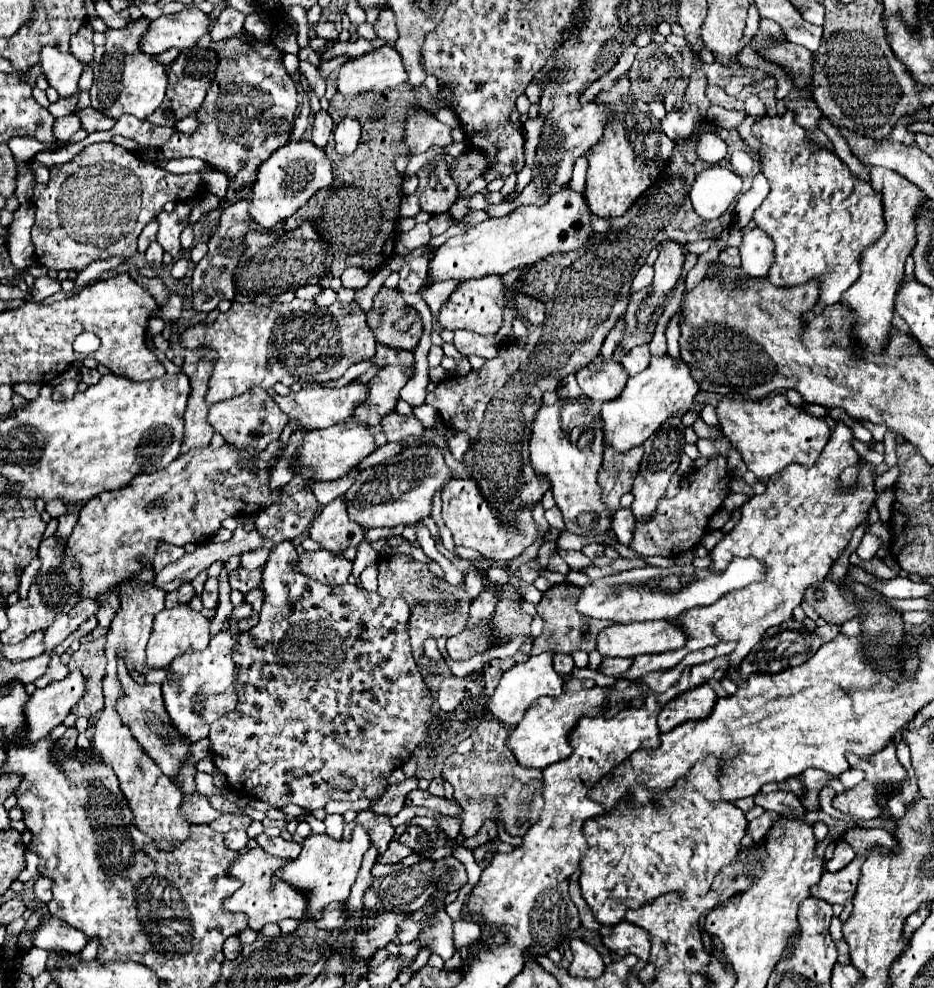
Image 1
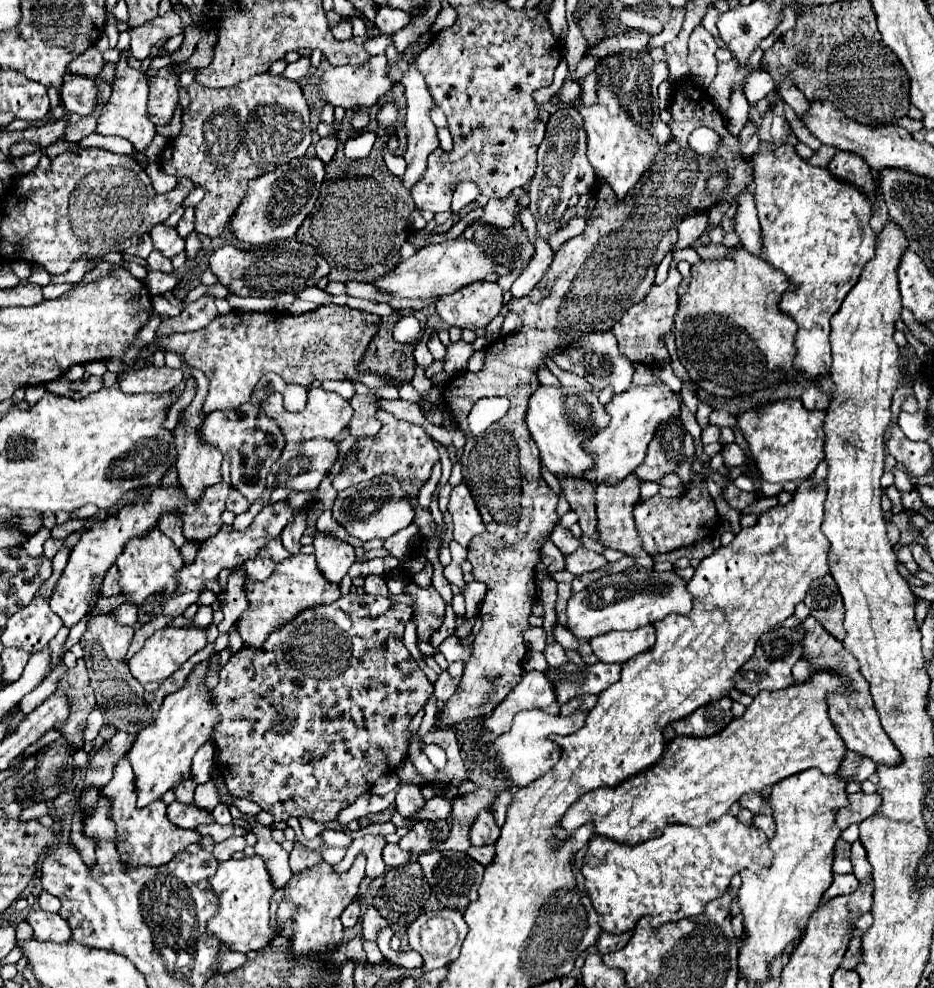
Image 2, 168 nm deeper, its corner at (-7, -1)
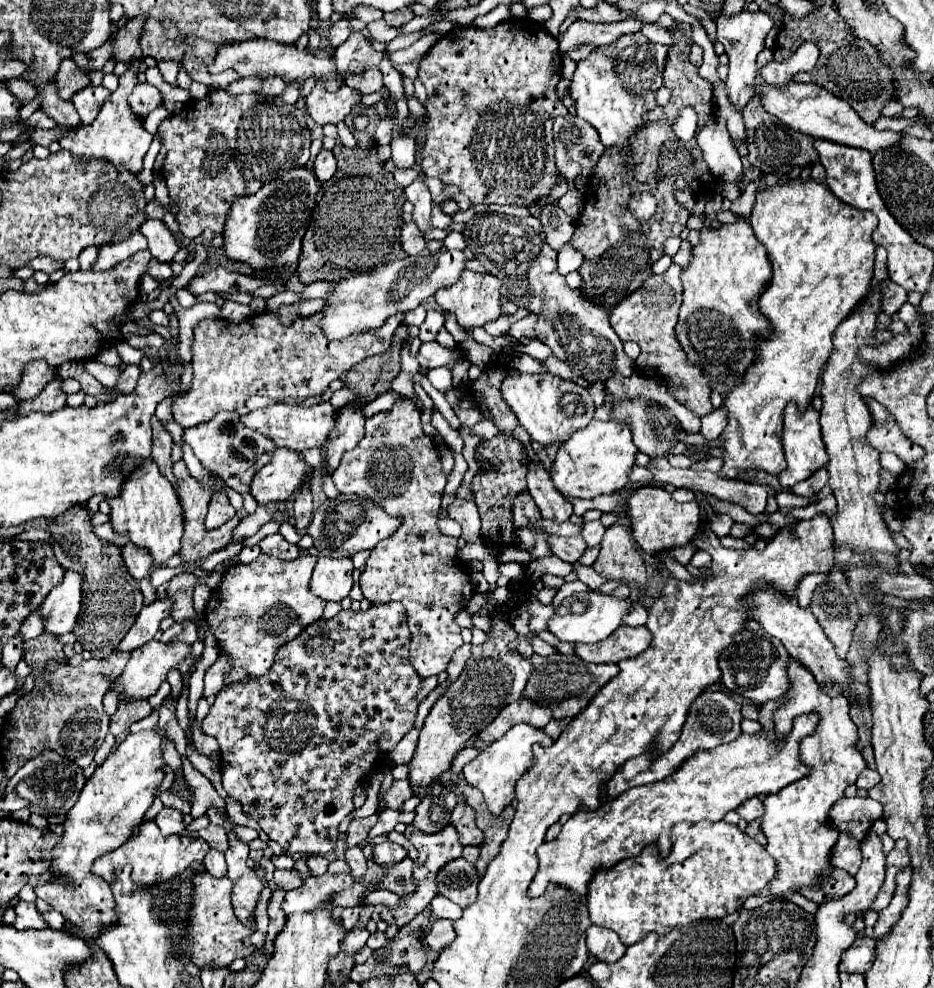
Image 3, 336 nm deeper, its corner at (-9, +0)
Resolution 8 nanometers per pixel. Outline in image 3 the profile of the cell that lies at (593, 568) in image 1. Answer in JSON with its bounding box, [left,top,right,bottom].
[548,535,586,563]

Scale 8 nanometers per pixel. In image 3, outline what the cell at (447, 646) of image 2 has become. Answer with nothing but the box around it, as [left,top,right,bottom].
[446,643,472,681]

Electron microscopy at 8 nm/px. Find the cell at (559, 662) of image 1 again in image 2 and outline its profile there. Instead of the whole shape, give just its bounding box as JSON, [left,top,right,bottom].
[544,644,568,668]

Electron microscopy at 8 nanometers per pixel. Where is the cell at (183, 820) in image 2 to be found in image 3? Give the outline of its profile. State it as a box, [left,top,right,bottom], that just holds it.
[156,809,184,835]

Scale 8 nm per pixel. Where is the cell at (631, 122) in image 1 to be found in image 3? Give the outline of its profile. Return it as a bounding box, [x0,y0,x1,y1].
[570,33,668,147]

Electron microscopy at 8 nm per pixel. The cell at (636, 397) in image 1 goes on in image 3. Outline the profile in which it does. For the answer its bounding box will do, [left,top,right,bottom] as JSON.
[552,421,636,499]

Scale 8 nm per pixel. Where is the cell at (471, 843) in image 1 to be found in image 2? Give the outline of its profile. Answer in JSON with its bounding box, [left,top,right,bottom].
[470,810,500,846]

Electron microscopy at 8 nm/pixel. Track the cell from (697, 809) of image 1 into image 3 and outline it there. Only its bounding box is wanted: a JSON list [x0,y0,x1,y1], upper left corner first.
[588,821,776,945]

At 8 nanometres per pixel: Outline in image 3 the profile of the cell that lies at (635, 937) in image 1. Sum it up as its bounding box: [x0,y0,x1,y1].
[588,925,626,961]

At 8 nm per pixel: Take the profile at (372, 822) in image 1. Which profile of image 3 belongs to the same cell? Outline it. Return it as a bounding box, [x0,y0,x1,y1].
[282,845,384,915]

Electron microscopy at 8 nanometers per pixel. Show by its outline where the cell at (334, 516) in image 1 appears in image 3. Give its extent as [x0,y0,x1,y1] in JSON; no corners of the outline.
[310,559,354,603]

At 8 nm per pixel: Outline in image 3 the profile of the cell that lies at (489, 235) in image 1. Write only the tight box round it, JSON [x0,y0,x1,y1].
[318,249,466,339]

